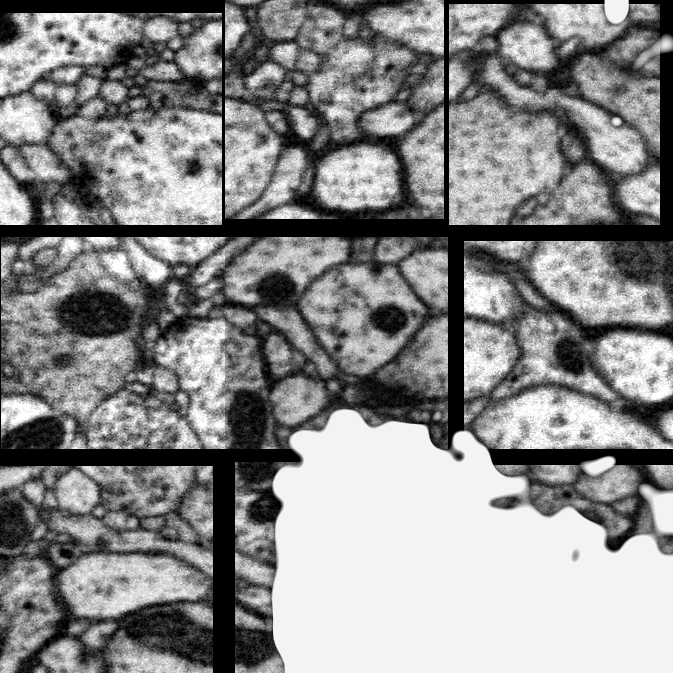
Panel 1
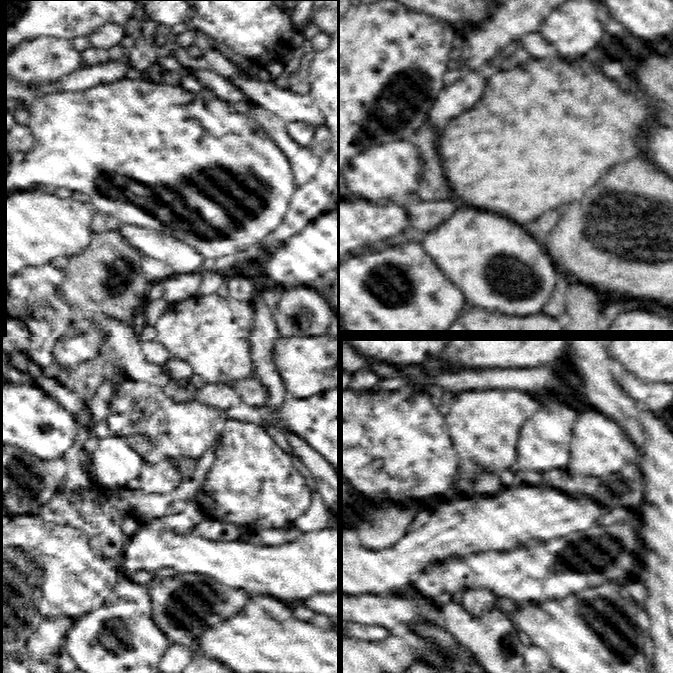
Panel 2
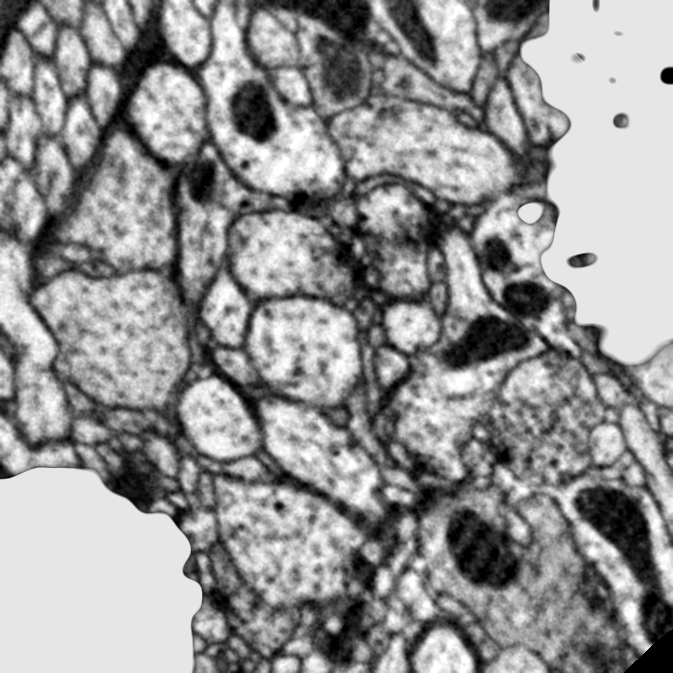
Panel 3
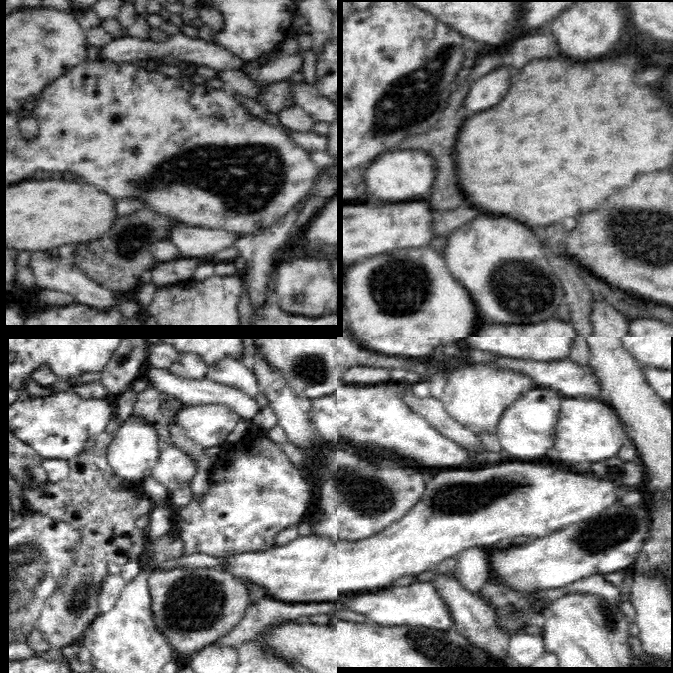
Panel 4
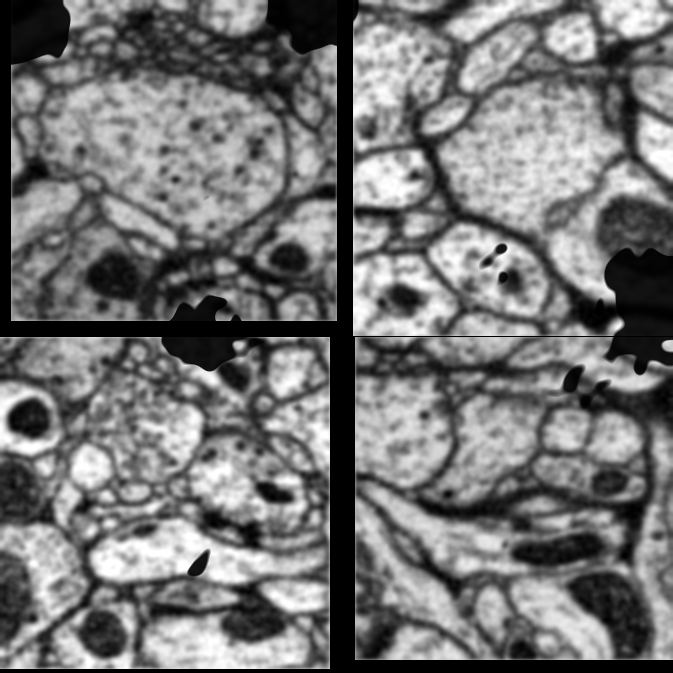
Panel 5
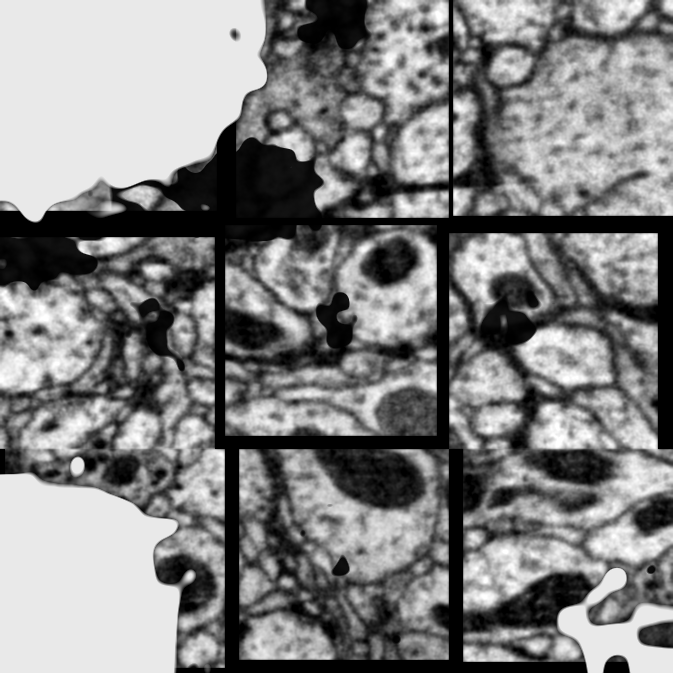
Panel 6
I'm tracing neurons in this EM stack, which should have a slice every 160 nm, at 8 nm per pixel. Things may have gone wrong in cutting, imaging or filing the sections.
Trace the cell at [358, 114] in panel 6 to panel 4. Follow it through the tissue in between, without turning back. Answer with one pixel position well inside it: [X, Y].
[305, 95]

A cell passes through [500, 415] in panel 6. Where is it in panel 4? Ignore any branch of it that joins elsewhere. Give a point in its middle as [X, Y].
[528, 431]

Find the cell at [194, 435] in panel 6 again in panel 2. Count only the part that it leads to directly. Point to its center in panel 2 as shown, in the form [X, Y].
[155, 480]

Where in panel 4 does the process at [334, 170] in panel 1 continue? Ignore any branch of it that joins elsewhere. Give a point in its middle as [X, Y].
[397, 176]

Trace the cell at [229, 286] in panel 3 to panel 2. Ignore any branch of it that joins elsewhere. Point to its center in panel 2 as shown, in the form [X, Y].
[499, 267]

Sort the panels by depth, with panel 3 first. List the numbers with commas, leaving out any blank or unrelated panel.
3, 1, 5, 2, 4, 6

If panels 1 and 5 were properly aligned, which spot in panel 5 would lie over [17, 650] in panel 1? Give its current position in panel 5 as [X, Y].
[22, 629]

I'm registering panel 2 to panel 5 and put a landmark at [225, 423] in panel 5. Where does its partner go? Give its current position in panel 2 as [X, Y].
[235, 428]

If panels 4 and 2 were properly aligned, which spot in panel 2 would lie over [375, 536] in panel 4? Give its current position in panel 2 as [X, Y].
[383, 546]

